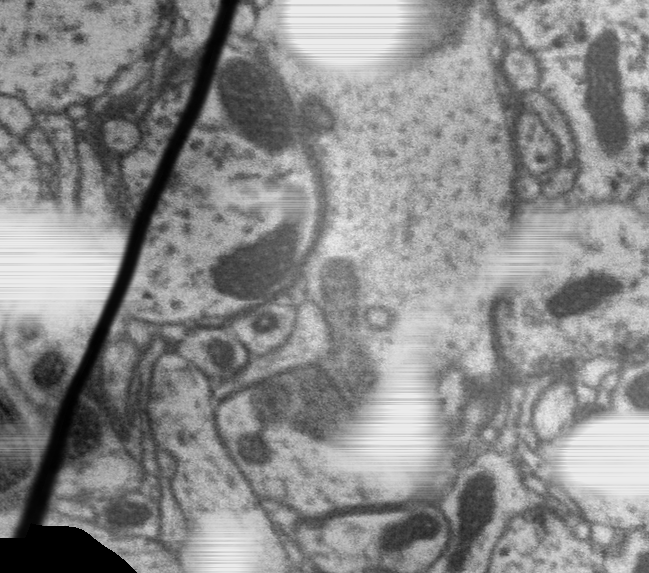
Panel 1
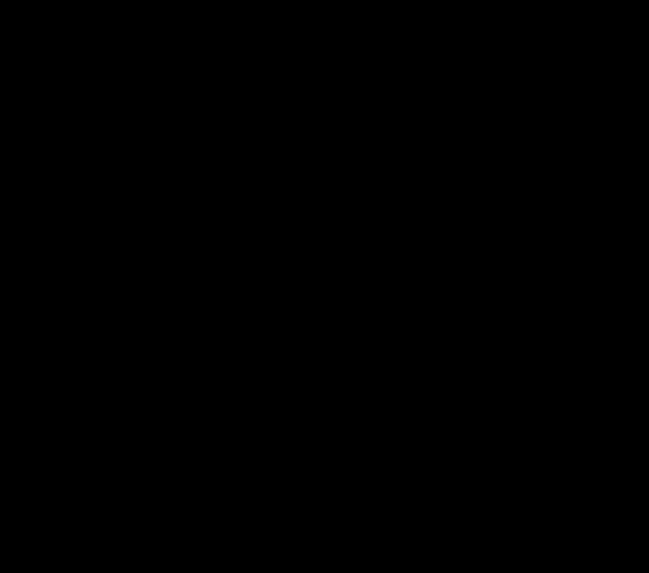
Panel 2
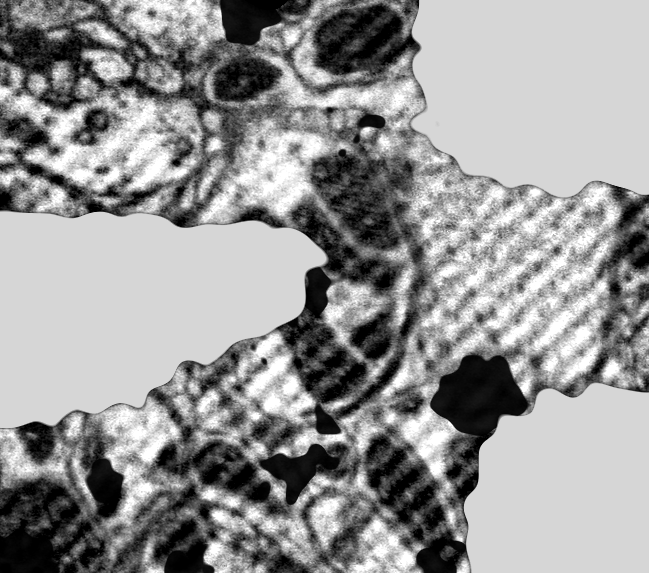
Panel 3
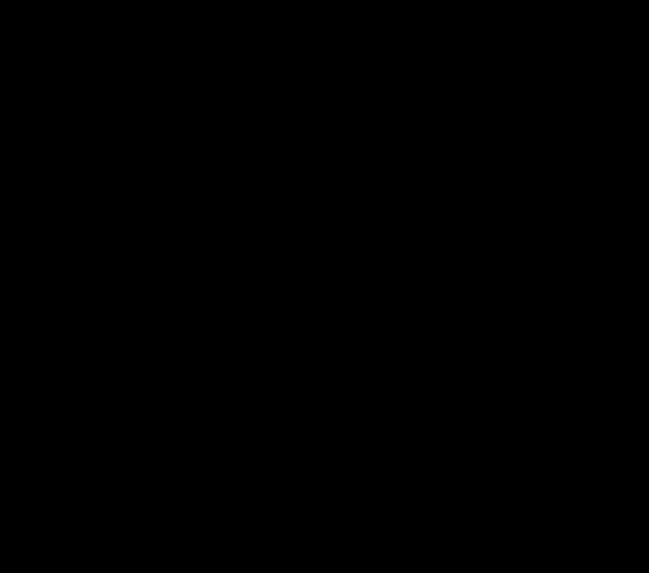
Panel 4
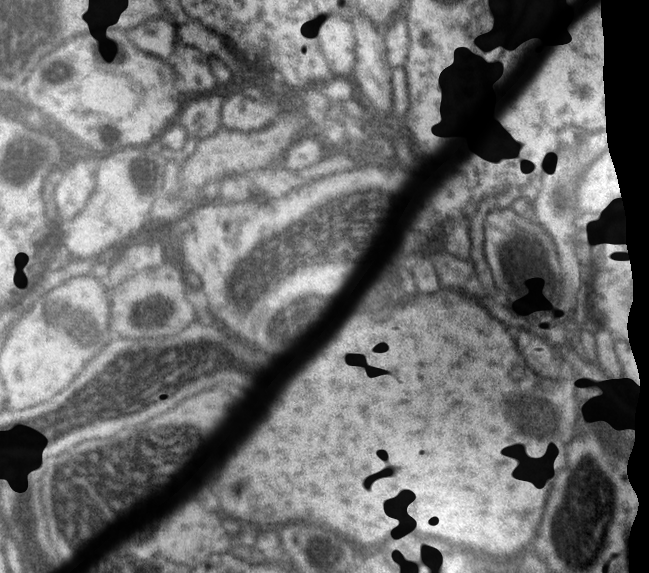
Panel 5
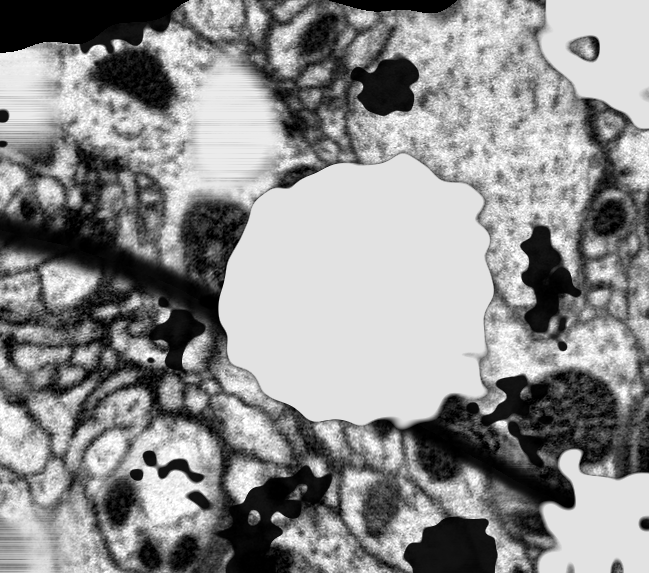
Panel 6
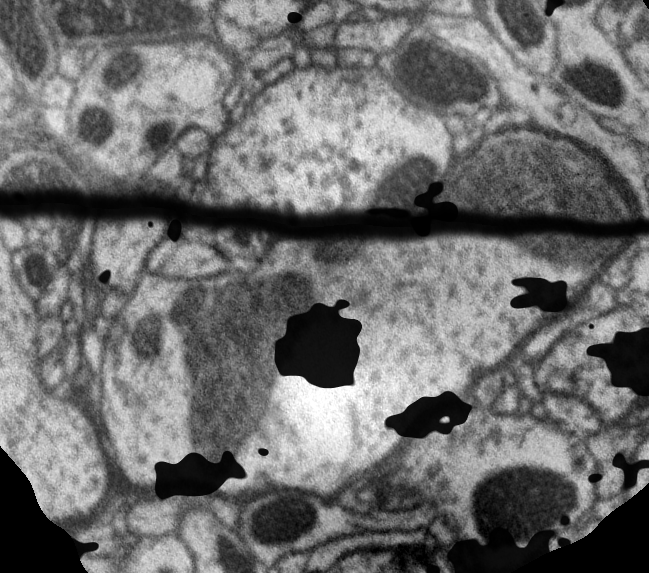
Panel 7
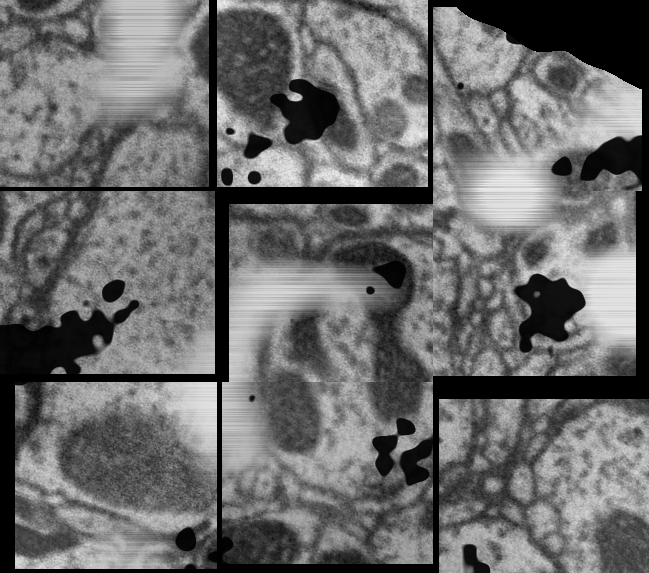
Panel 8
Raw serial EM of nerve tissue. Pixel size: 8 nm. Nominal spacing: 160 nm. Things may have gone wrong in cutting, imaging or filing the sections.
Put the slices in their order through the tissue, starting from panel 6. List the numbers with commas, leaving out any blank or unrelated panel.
6, 5, 3, 8, 1, 7

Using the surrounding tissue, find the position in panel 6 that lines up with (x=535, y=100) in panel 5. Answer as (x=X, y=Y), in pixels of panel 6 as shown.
(x=126, y=65)

